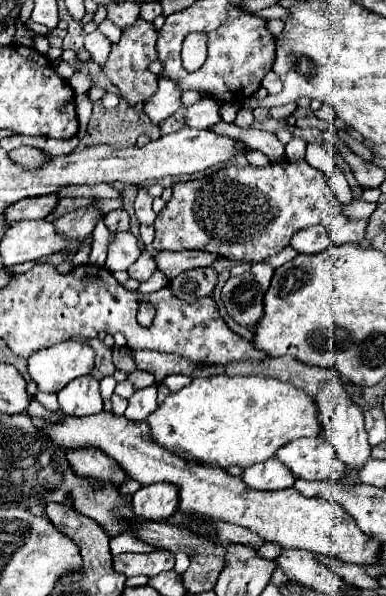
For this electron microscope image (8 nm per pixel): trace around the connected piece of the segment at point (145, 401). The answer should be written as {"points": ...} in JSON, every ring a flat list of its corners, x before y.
{"points":[[147,386,137,390,131,398,129,398,129,406,125,410,125,416,129,420,135,422,143,422,153,410,157,408,157,386]]}

